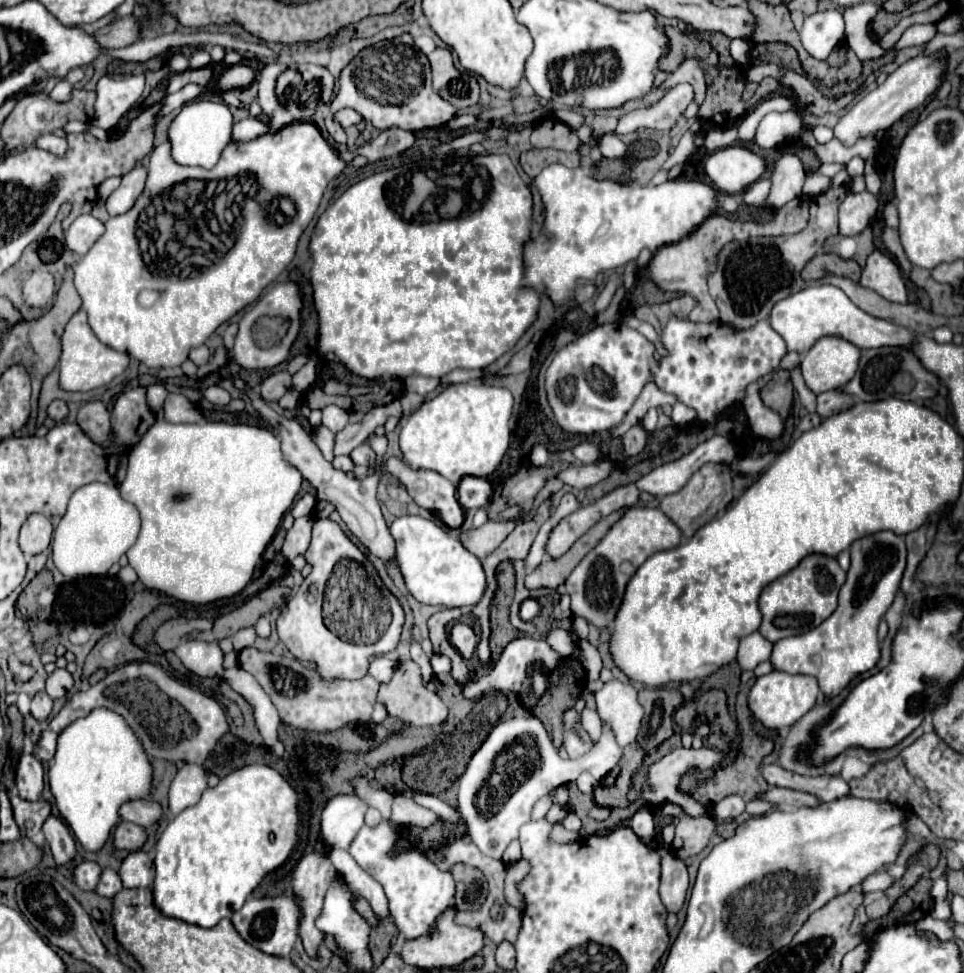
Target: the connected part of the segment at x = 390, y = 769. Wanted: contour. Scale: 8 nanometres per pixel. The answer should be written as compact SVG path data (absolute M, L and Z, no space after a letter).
M388 764L388 766L380 768L380 770L376 770L374 776L376 776L376 780L384 786L384 790L388 790L388 792L392 792L392 794L400 794L402 790L406 790L398 766Z

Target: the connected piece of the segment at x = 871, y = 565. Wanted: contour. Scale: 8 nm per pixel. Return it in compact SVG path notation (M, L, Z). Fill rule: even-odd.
M878 532L874 536L856 540L850 548L850 556L852 564L846 584L840 590L836 612L818 628L802 636L778 640L770 656L774 670L816 676L826 698L838 694L854 676L874 668L880 660L880 644L876 638L878 622L890 608L900 588L900 580L906 568L906 542L904 536L894 532Z

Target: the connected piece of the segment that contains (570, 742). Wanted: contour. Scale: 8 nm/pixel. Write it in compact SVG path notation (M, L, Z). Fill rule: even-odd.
M580 720L576 722L576 730L568 730L564 734L564 748L566 748L566 752L568 752L570 758L578 758L578 756L586 754L592 748L592 744L594 742L592 742L590 734L582 728Z

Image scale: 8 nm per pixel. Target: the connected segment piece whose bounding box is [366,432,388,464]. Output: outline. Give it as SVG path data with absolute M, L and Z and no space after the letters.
M373 432L372 434L370 434L370 436L368 436L366 441L376 454L377 464L383 462L385 458L386 448L388 445L387 436L385 434L382 436L376 436L376 434Z

